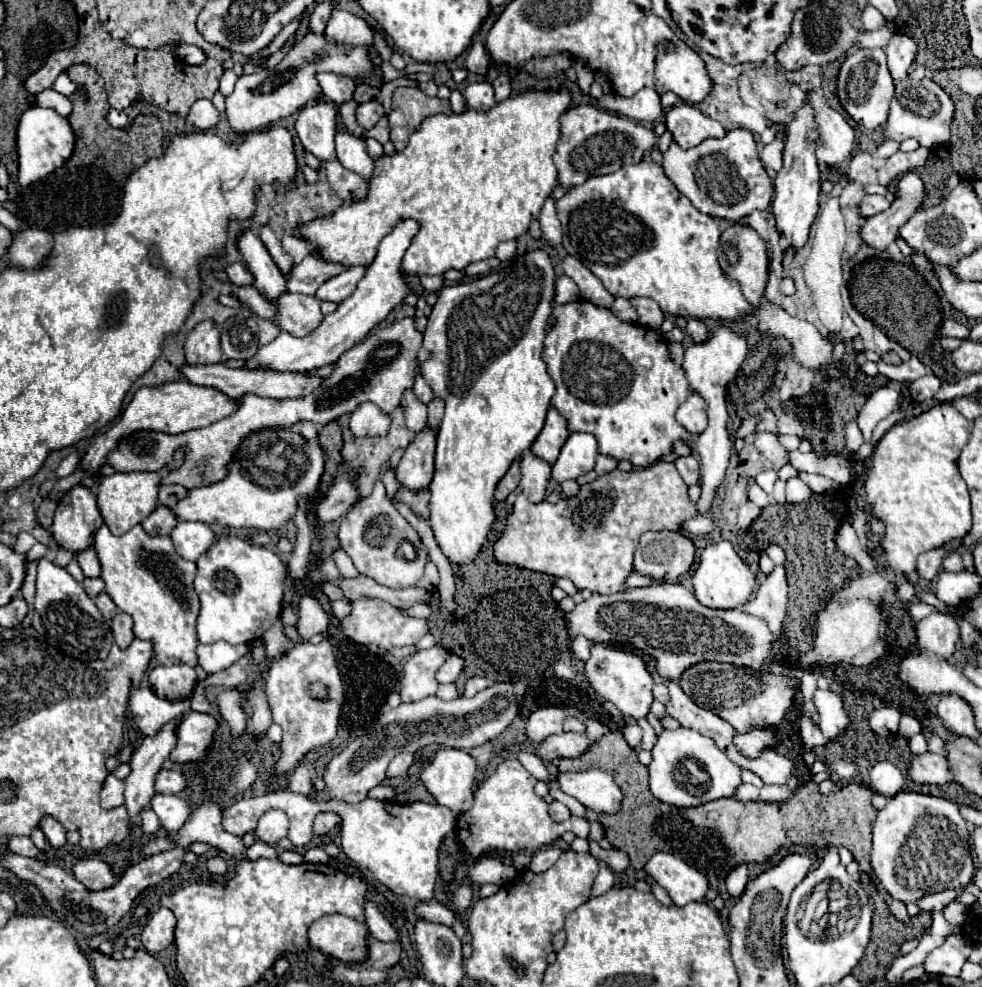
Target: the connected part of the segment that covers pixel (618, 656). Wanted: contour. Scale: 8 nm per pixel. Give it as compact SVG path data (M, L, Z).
M592 643L590 653L592 655L586 661L584 673L586 673L586 679L590 681L592 689L596 691L596 695L614 703L622 715L628 715L634 719L646 717L650 711L650 705L654 701L654 695L652 695L654 679L648 671L644 659L630 649L612 647L612 645L604 645L604 643Z

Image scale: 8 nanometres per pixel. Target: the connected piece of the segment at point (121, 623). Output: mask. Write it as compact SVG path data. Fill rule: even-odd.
M118 613L112 619L112 635L114 641L120 649L126 649L132 641L134 641L134 633L132 633L132 619L126 613Z

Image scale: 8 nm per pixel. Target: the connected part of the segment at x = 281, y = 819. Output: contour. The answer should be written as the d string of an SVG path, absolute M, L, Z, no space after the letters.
M270 809L258 819L254 835L264 843L276 845L280 839L284 839L288 835L288 825L290 825L290 819L284 811Z

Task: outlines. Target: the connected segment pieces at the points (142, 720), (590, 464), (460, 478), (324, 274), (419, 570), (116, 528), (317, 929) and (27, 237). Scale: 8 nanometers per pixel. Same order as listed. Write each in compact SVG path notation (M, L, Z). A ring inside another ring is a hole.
M132 687L130 691L130 709L134 715L136 725L144 735L154 735L162 723L170 721L172 717L184 715L190 711L190 699L168 701L160 699L152 693L150 687Z
M572 433L560 451L558 461L552 465L552 479L556 483L578 479L594 469L596 455L598 445L590 433Z
M530 251L488 277L472 283L444 285L432 315L428 317L424 343L418 355L422 361L420 373L434 395L444 399L446 405L436 439L436 471L428 487L428 509L434 539L452 565L466 565L476 559L496 521L494 491L498 481L506 475L512 461L534 443L544 425L554 395L554 383L540 355L548 331L548 315L552 313L552 299L554 265L544 251Z
M312 251L300 265L294 265L288 279L288 291L302 295L316 295L322 283L326 283L330 277L346 269L348 269L346 265L326 261L318 251Z
M382 465L380 475L378 475L378 479L374 483L372 495L362 499L360 503L356 503L344 515L344 519L340 523L338 537L340 537L340 547L352 557L356 569L362 575L374 579L376 583L380 583L384 587L404 589L404 587L416 585L420 581L420 577L424 575L424 565L428 561L428 553L426 553L424 547L418 547L418 545L422 545L418 533L412 529L412 525L398 513L398 509L388 499L386 489L382 485L382 475L386 473L386 469L388 469L388 465ZM404 539L412 541L416 551L418 551L418 557L414 561L406 561L406 559L398 557L398 549L400 549L400 543Z
M178 451L174 455L174 461L158 473L114 473L114 475L102 477L96 499L98 499L98 509L100 509L102 519L108 525L108 529L114 535L124 535L126 531L130 531L130 527L142 523L150 515L150 511L154 511L158 507L160 479L166 475L168 469L174 469L178 465L182 465L182 451Z
M324 915L308 929L308 939L316 949L344 963L366 955L366 935L366 925L346 915Z
M42 229L12 231L12 243L8 247L8 263L14 267L38 267L50 253L52 235Z

